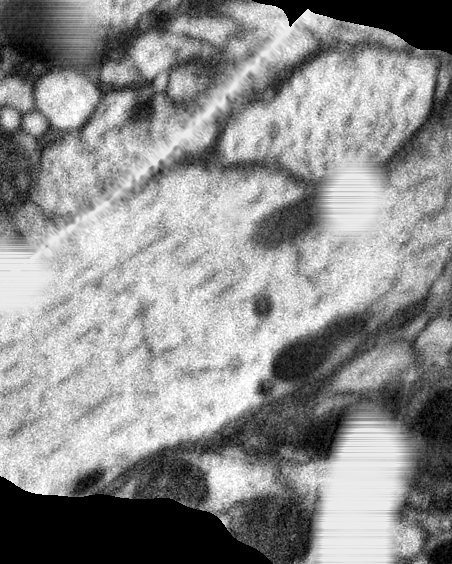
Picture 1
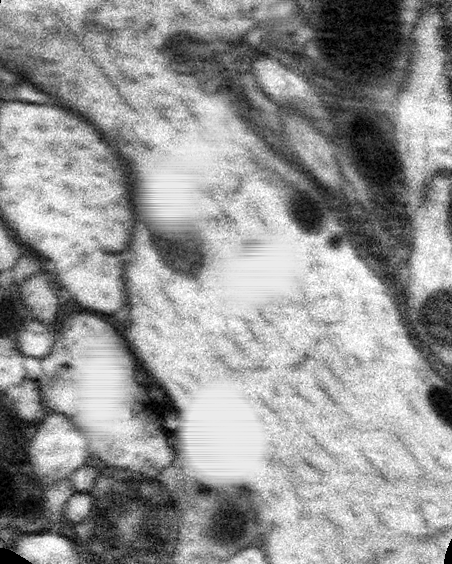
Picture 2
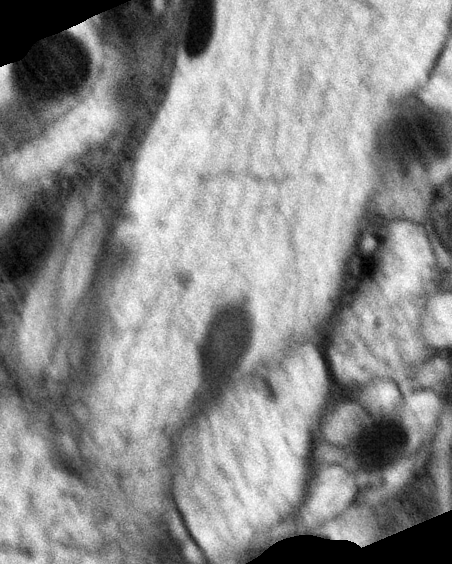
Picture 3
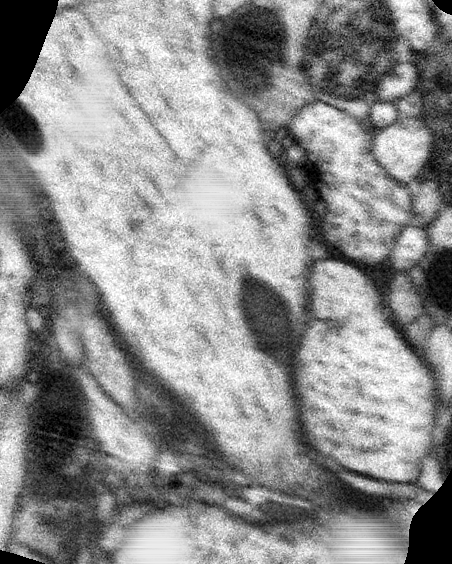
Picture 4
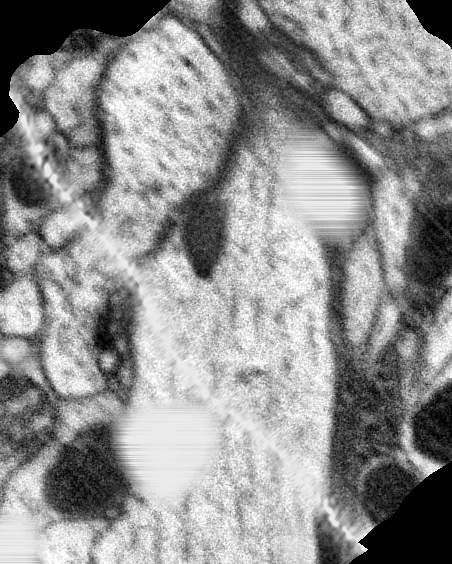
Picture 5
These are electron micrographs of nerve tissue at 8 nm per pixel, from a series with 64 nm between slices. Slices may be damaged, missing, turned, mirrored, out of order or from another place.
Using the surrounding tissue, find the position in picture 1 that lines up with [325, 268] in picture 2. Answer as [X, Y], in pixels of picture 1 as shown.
[236, 375]

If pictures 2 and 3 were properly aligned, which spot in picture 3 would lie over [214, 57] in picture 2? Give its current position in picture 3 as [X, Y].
[52, 424]

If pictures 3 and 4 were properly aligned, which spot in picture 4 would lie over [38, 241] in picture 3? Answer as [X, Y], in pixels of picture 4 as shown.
[68, 391]

